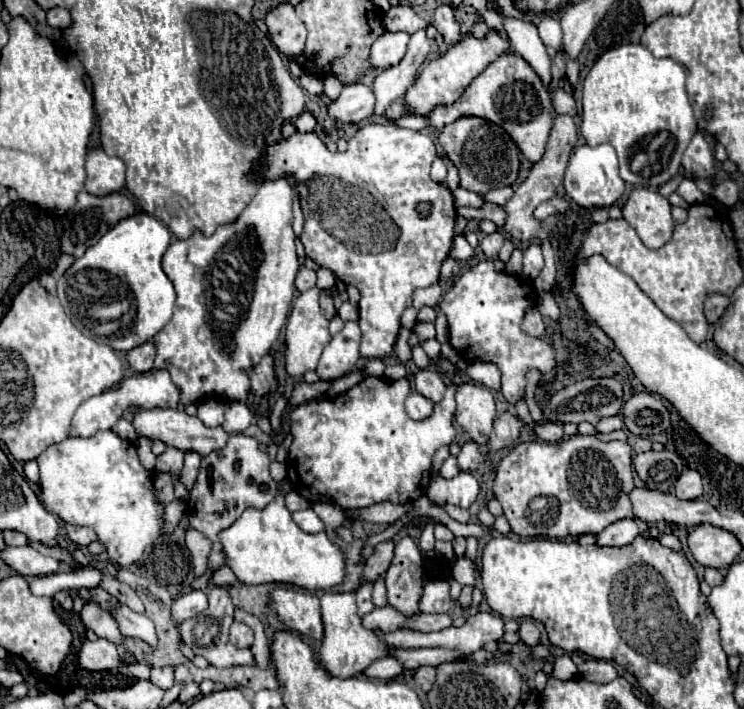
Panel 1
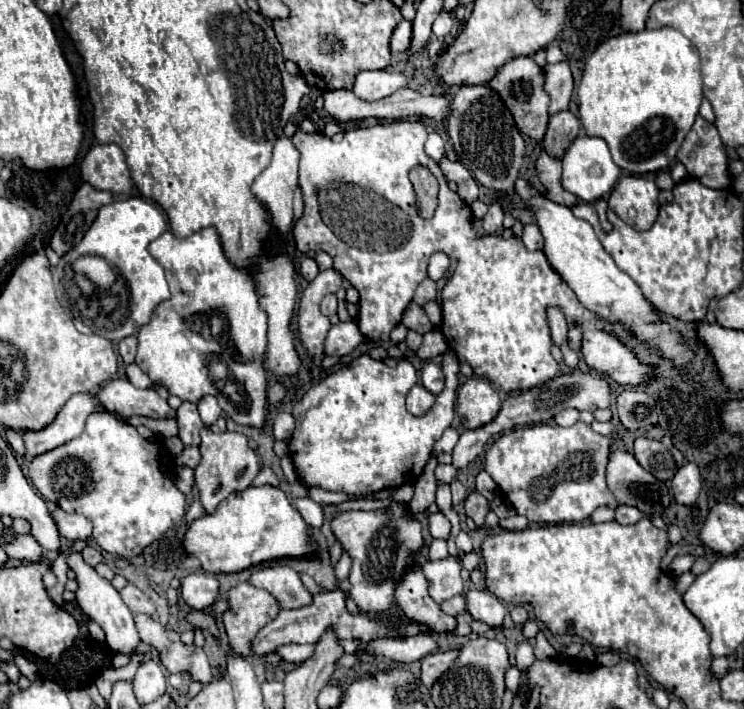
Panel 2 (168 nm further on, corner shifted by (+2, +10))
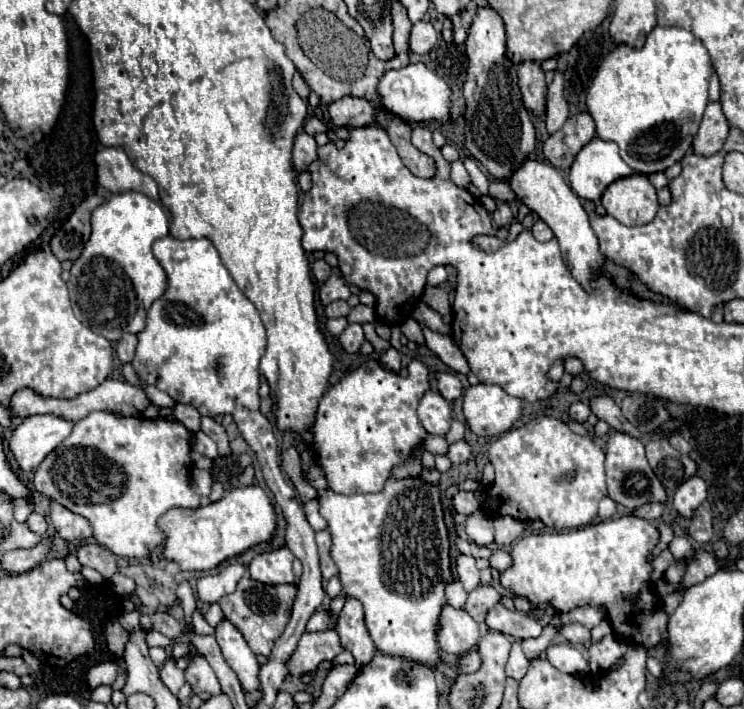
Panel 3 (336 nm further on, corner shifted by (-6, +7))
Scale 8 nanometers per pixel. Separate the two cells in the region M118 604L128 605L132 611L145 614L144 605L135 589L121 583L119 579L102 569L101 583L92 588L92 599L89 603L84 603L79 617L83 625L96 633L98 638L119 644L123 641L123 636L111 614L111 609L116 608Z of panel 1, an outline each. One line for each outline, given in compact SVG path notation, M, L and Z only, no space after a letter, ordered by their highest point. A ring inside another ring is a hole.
M104 569L101 570L99 587L104 589L109 595L112 595L112 597L115 597L119 604L128 605L132 611L145 614L144 605L135 589L126 583L121 583L119 579L116 579L116 577L107 573Z
M96 586L92 588L92 599L89 603L84 603L79 617L84 623L83 625L96 633L98 638L119 644L123 641L123 636L111 614L111 609L116 608L118 604L115 597Z

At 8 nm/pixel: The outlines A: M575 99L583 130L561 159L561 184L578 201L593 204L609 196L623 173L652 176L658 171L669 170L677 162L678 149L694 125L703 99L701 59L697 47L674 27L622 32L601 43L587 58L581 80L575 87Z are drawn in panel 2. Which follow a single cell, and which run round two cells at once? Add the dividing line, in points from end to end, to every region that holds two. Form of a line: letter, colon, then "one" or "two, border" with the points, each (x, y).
A: two, border (582, 133), (599, 136), (607, 145), (613, 162), (622, 173)

